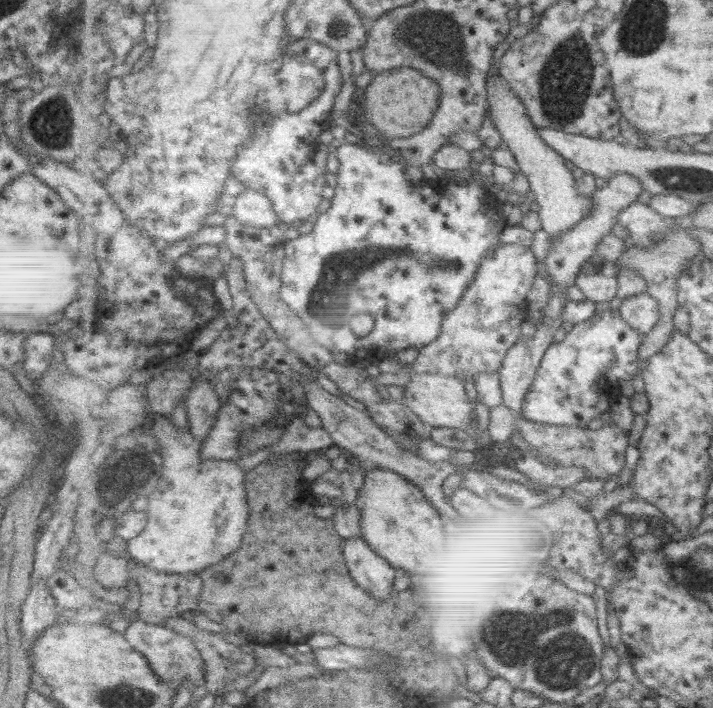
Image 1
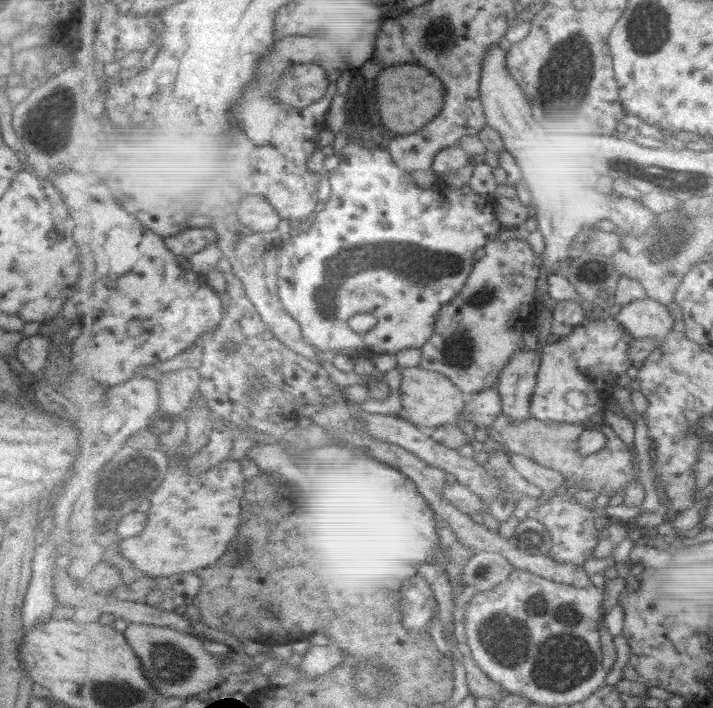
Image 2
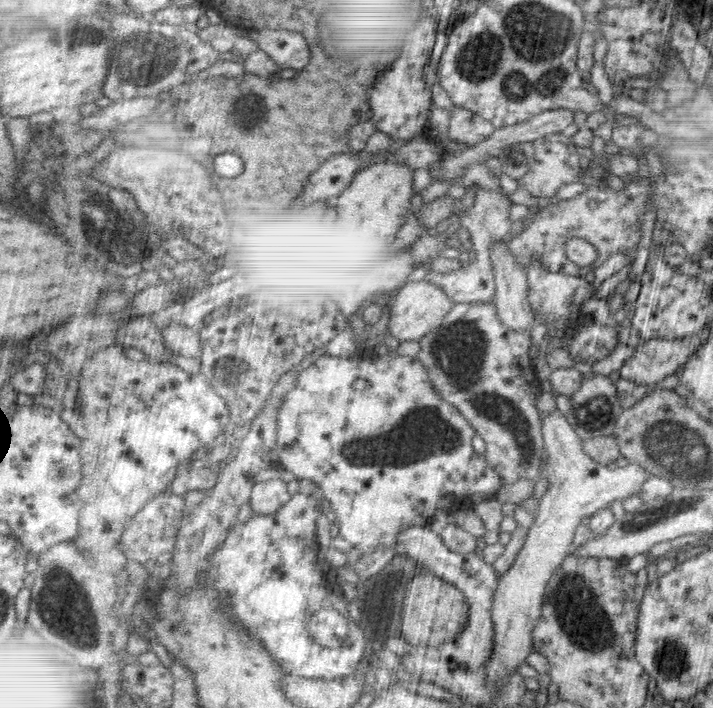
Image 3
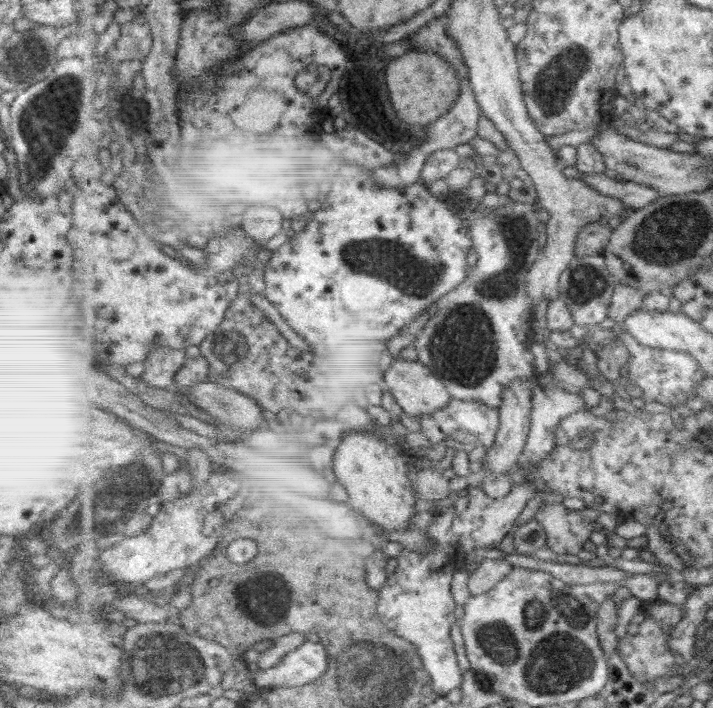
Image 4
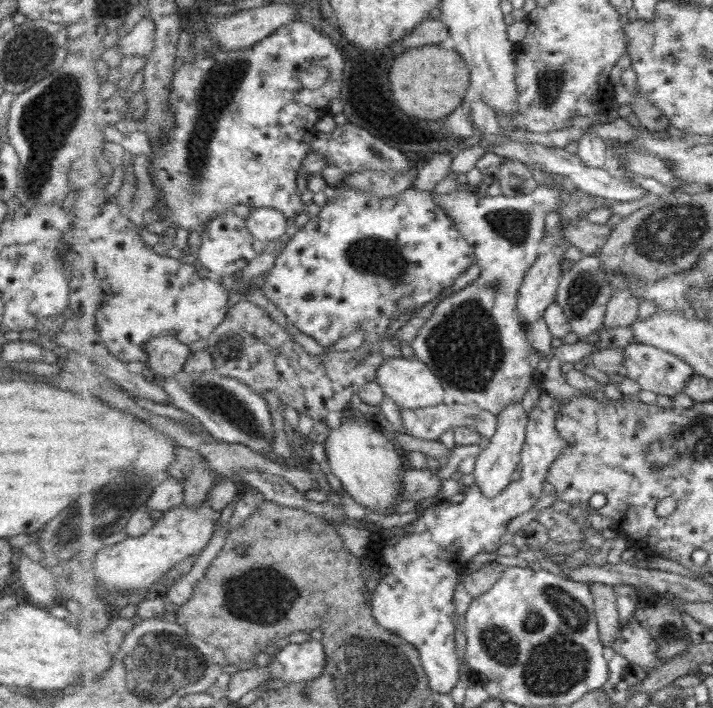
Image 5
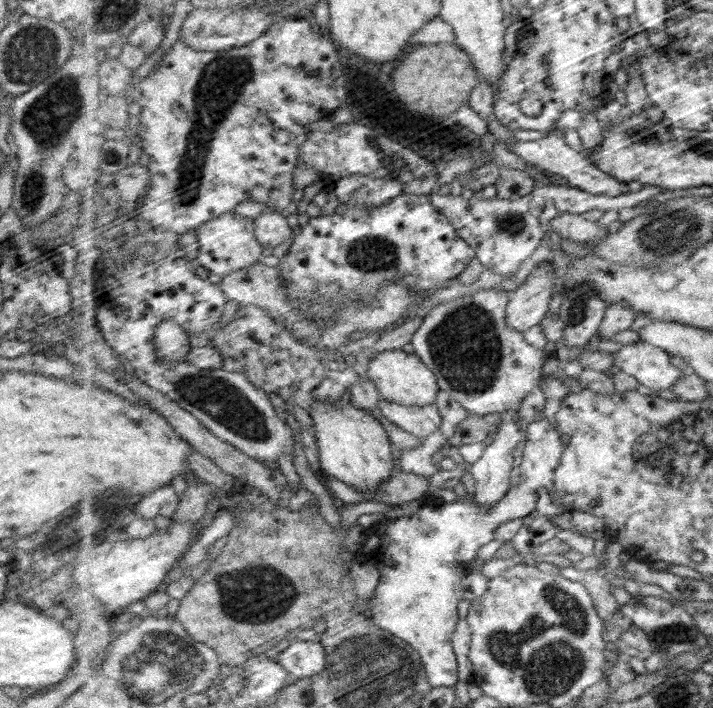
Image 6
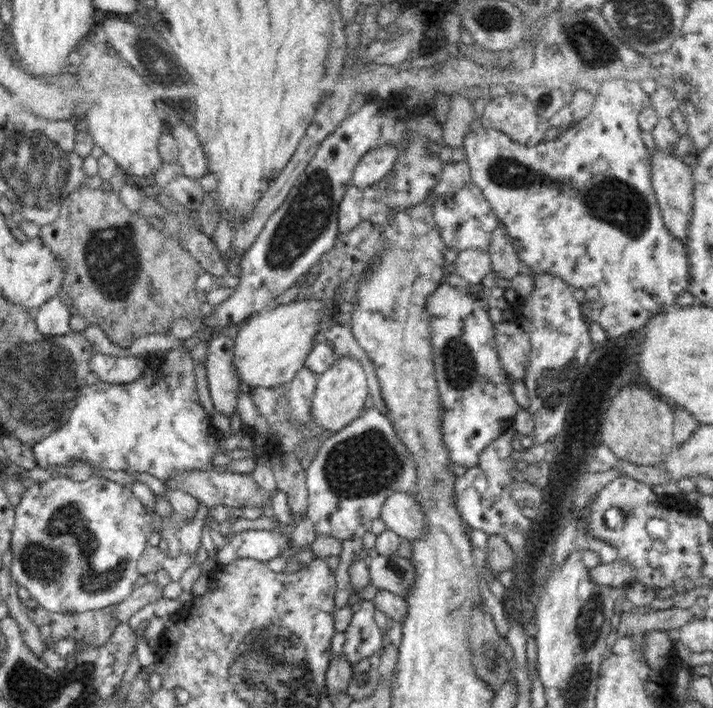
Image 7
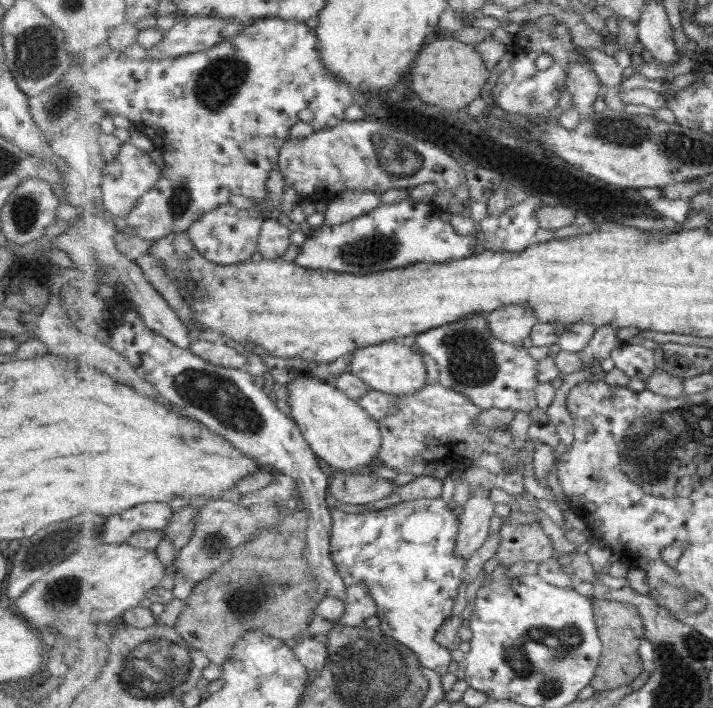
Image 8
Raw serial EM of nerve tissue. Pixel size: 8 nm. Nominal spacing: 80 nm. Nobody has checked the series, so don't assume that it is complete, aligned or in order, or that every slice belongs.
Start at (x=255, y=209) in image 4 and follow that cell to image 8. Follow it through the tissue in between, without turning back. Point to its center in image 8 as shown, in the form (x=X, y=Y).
(x=275, y=242)

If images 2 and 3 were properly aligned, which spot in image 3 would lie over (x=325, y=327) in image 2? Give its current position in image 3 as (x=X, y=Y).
(x=326, y=383)

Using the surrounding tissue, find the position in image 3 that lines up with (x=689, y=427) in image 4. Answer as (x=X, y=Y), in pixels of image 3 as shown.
(x=682, y=257)

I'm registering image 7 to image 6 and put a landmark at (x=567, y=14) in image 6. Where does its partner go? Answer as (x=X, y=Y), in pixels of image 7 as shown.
(x=705, y=550)

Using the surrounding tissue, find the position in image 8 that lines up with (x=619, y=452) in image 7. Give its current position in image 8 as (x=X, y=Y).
(x=466, y=96)

